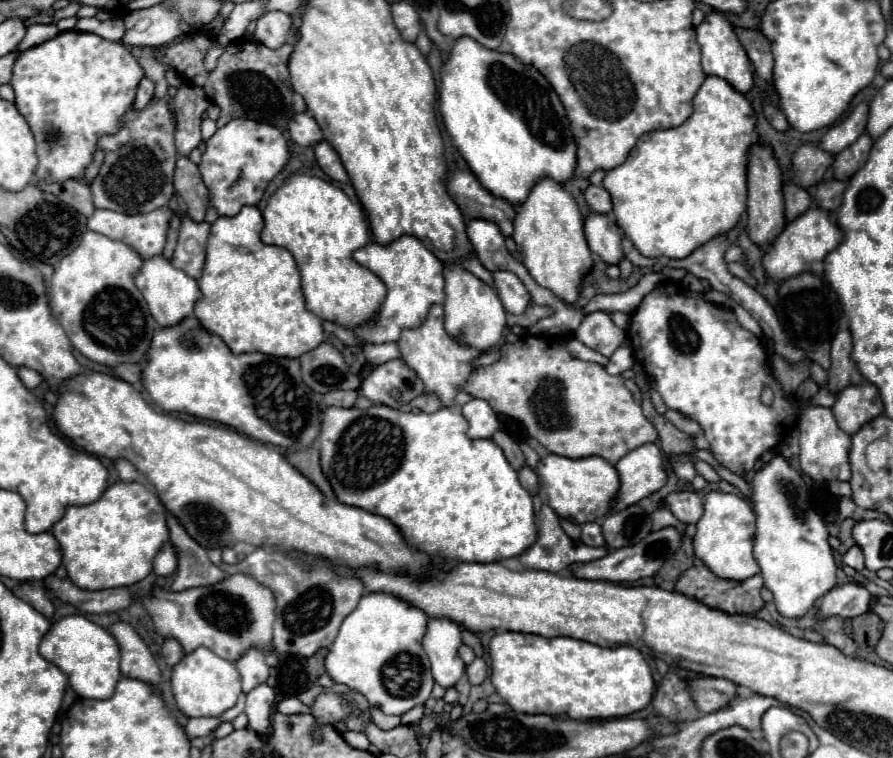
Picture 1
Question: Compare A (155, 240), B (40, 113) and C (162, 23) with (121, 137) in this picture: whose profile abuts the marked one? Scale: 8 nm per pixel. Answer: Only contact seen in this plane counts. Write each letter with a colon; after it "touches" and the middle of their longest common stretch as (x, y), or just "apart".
A: touches (131, 214)
B: touches (117, 131)
C: apart

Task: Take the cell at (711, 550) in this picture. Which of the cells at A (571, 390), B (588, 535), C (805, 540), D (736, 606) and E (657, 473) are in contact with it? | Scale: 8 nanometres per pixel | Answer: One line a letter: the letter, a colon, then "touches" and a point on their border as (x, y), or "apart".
A: apart
B: apart
C: touches (754, 539)
D: touches (726, 578)
E: apart

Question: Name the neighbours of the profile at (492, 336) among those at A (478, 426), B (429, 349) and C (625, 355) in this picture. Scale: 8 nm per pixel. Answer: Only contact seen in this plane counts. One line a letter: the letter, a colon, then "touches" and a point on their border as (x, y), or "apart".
A: apart
B: touches (454, 337)
C: apart

